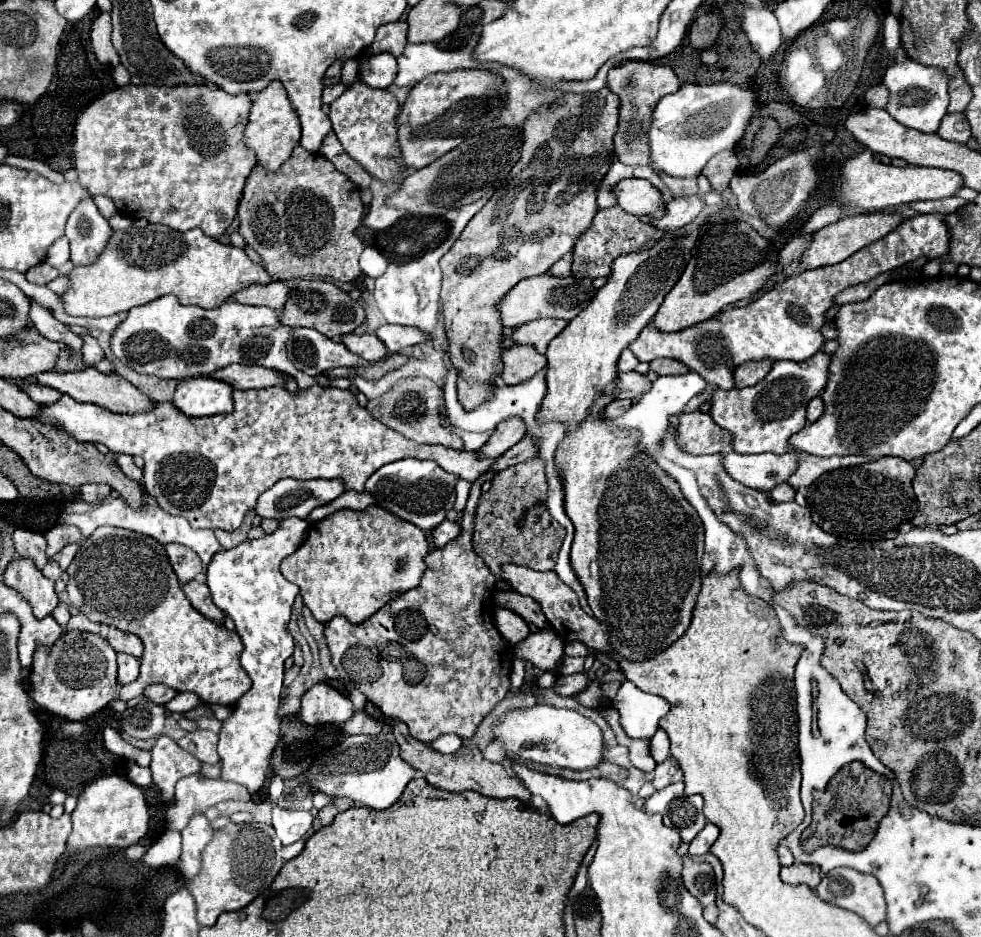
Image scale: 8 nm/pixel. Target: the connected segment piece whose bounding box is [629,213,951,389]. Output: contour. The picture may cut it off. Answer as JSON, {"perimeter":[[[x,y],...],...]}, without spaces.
{"perimeter":[[[915,215],[905,219],[887,237],[867,245],[853,253],[849,259],[819,269],[809,269],[799,275],[777,283],[763,297],[745,307],[729,307],[719,315],[701,321],[685,331],[665,333],[651,327],[651,323],[629,345],[639,361],[653,361],[659,357],[671,357],[685,363],[691,371],[699,373],[715,389],[733,389],[733,373],[739,365],[763,359],[791,359],[805,361],[825,345],[825,337],[819,333],[825,325],[825,313],[835,305],[835,295],[847,287],[871,281],[873,277],[895,271],[917,259],[945,259],[949,253],[949,227],[939,215]]]}

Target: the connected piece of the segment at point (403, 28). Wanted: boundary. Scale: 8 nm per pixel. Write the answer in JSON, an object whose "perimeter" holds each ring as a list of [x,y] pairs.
{"perimeter":[[[393,21],[387,25],[381,25],[377,29],[375,41],[371,43],[373,53],[391,53],[393,57],[399,57],[401,51],[407,45],[407,21]]]}

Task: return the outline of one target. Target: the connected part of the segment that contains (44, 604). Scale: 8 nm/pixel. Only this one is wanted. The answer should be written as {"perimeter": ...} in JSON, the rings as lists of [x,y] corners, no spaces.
{"perimeter":[[[23,557],[11,559],[9,567],[3,573],[3,583],[7,587],[17,589],[31,603],[33,615],[37,619],[51,615],[51,611],[59,603],[57,593],[53,589],[53,581],[49,581],[29,559]]]}

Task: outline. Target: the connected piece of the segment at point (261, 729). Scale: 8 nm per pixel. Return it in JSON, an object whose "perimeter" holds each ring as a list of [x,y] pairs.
{"perimeter":[[[289,517],[263,539],[245,541],[229,551],[213,555],[207,567],[207,585],[211,589],[215,605],[235,621],[235,631],[241,635],[245,651],[241,653],[241,665],[249,673],[253,687],[235,705],[233,715],[223,721],[219,733],[219,757],[221,779],[233,781],[253,795],[257,793],[269,773],[271,755],[281,739],[279,735],[279,695],[283,687],[283,663],[293,655],[293,637],[287,631],[293,601],[299,587],[289,583],[281,571],[281,561],[295,553],[305,541],[309,523],[305,519]]]}

